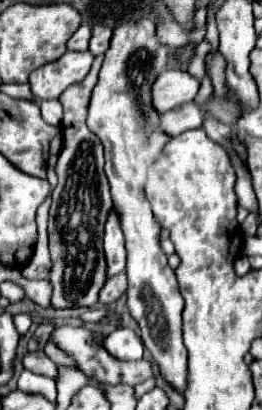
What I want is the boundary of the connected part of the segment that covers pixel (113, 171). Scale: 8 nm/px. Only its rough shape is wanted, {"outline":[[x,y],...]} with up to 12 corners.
{"outline":[[155,24],[113,30],[87,126],[125,234],[127,306],[187,386],[183,296],[143,194],[167,140]]}

